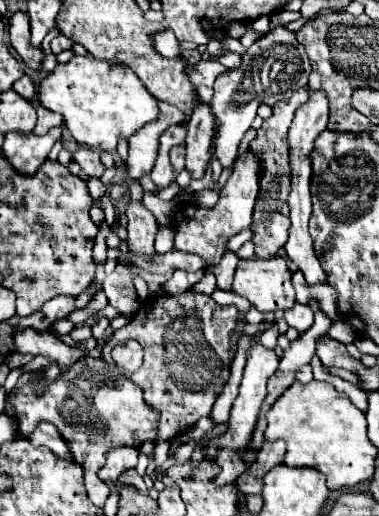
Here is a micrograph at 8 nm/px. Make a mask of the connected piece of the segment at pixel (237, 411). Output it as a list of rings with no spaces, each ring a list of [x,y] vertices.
[[[254,344],[250,354],[248,354],[246,368],[244,368],[244,378],[242,378],[242,384],[240,384],[240,394],[234,400],[232,410],[230,410],[230,420],[226,422],[228,430],[224,434],[216,436],[216,438],[206,440],[206,446],[202,446],[202,452],[206,456],[212,456],[220,464],[220,468],[222,468],[220,474],[212,480],[214,486],[234,484],[240,474],[250,470],[250,464],[244,460],[244,454],[248,452],[248,446],[252,442],[252,434],[254,434],[256,422],[258,422],[258,412],[260,412],[260,406],[262,406],[264,398],[266,398],[266,380],[270,378],[270,374],[274,374],[276,368],[278,368],[276,352],[268,350],[268,348],[260,346],[260,344]]]

